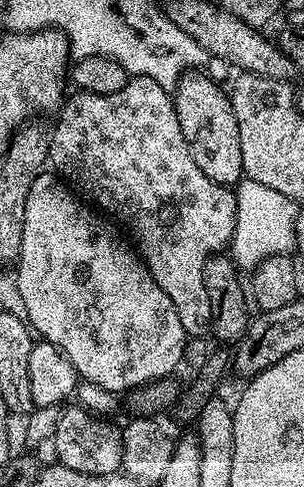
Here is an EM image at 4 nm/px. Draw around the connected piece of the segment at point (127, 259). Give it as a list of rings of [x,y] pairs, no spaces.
[[[43,171],[36,179],[36,183],[32,183],[32,191],[28,191],[28,203],[24,207],[24,243],[16,262],[16,268],[18,268],[16,280],[20,299],[24,299],[26,308],[24,317],[29,328],[41,340],[51,341],[56,347],[60,347],[68,355],[68,359],[72,359],[72,367],[76,367],[79,378],[83,382],[91,381],[92,384],[99,385],[100,388],[107,389],[110,393],[123,392],[122,394],[125,394],[131,389],[138,388],[139,385],[146,385],[150,381],[157,380],[159,377],[171,376],[175,372],[173,369],[178,364],[180,366],[183,364],[188,340],[184,327],[180,327],[180,315],[176,315],[176,307],[172,307],[172,299],[168,295],[164,295],[164,291],[160,291],[160,283],[156,283],[154,276],[147,271],[146,262],[135,252],[131,242],[125,236],[122,238],[113,229],[115,226],[105,216],[95,212],[89,204],[81,205],[66,188],[68,185],[65,180],[59,179],[53,172]]]

